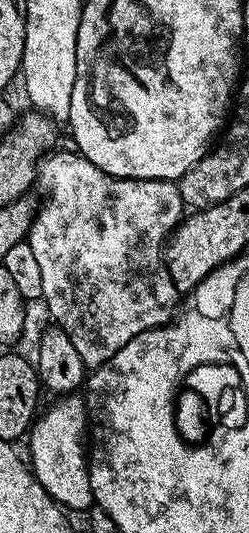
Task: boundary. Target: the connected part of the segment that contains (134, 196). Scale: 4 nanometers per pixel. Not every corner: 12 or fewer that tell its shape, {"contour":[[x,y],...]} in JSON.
{"contour":[[77,150],[41,160],[28,242],[41,302],[87,369],[175,318],[177,182],[121,179]]}

